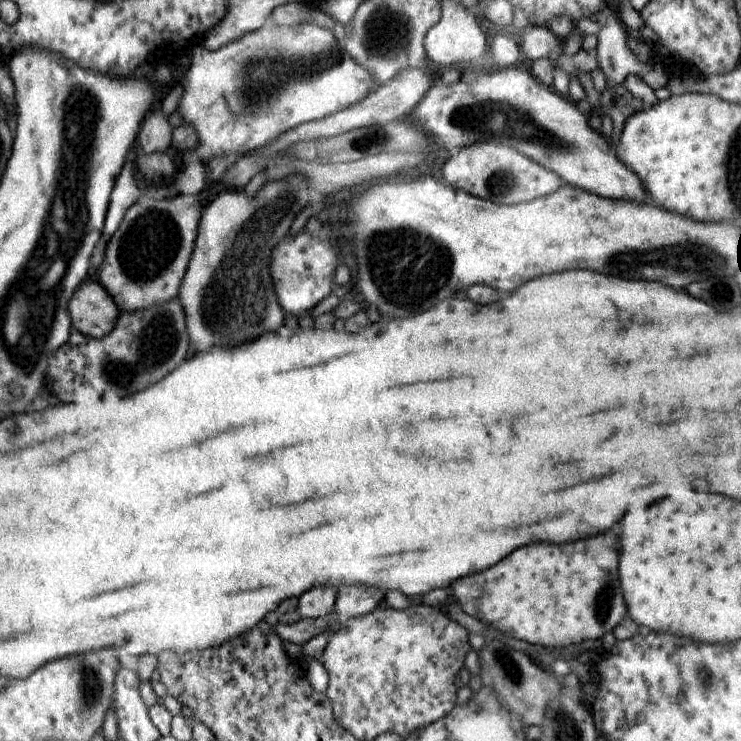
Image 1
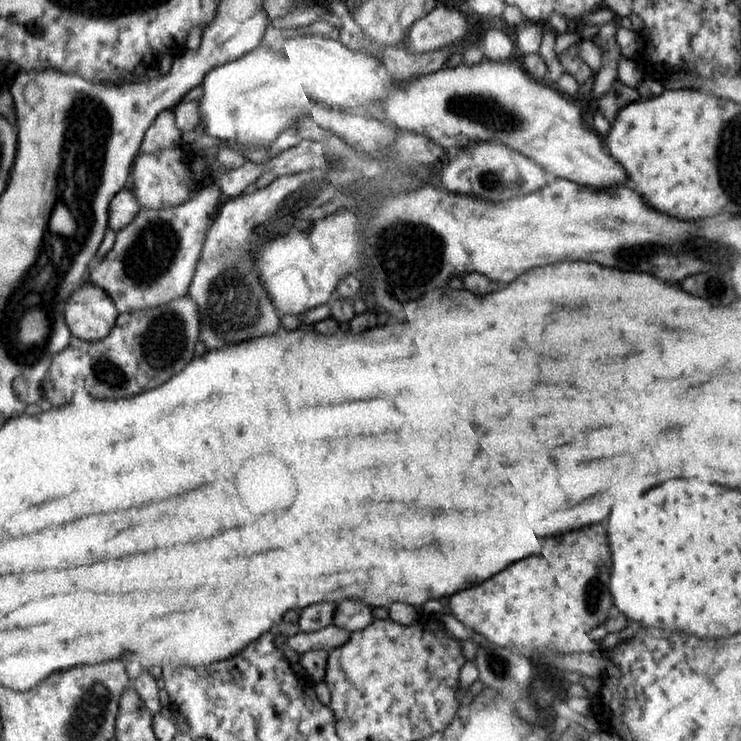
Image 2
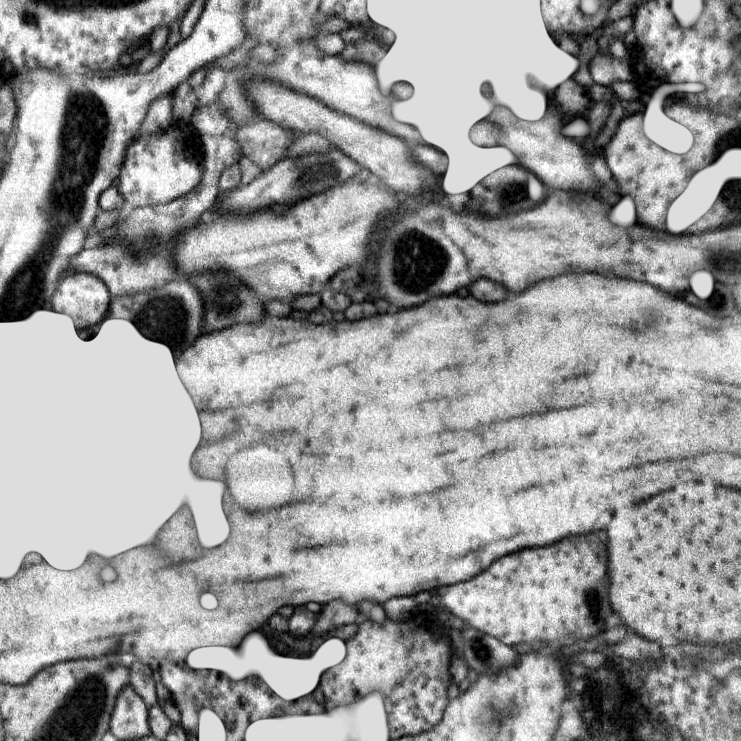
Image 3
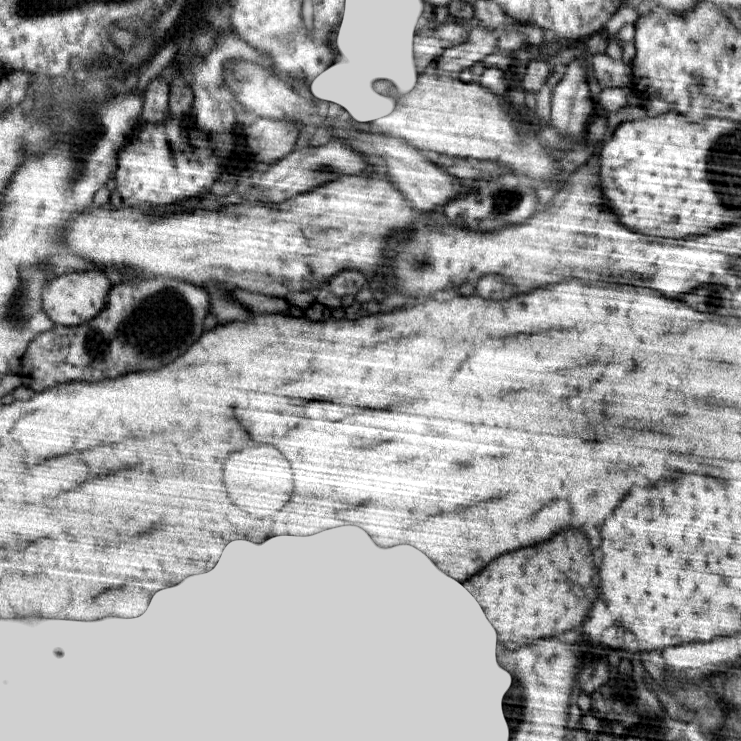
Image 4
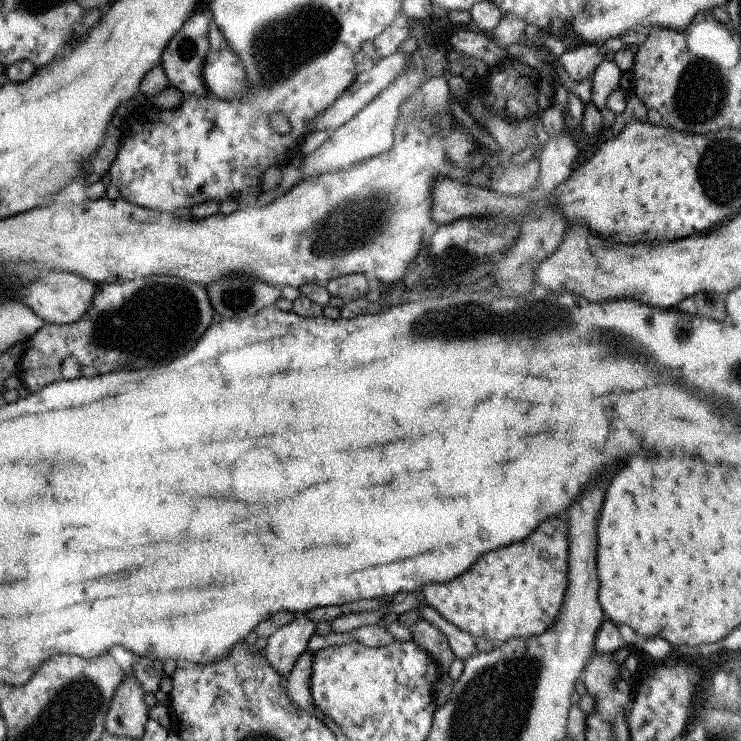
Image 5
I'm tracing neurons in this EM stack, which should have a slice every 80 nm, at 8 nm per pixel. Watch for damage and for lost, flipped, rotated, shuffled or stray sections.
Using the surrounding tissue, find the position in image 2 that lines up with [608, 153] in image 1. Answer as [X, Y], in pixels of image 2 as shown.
[604, 145]

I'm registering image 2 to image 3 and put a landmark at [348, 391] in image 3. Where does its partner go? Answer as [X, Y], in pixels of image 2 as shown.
[352, 399]

